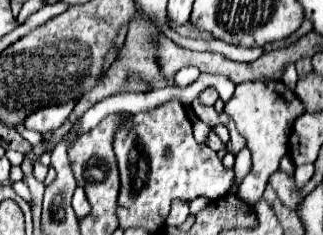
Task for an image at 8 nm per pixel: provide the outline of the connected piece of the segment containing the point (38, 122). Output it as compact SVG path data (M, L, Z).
M77 98L77 100L71 100L71 102L67 102L67 104L61 104L61 106L41 108L41 110L37 110L37 112L29 114L29 116L25 118L23 126L25 126L27 130L37 130L37 132L41 132L41 134L49 134L49 132L57 130L57 128L69 118L69 114L73 112L73 108L75 108L77 102L79 102L79 98Z

